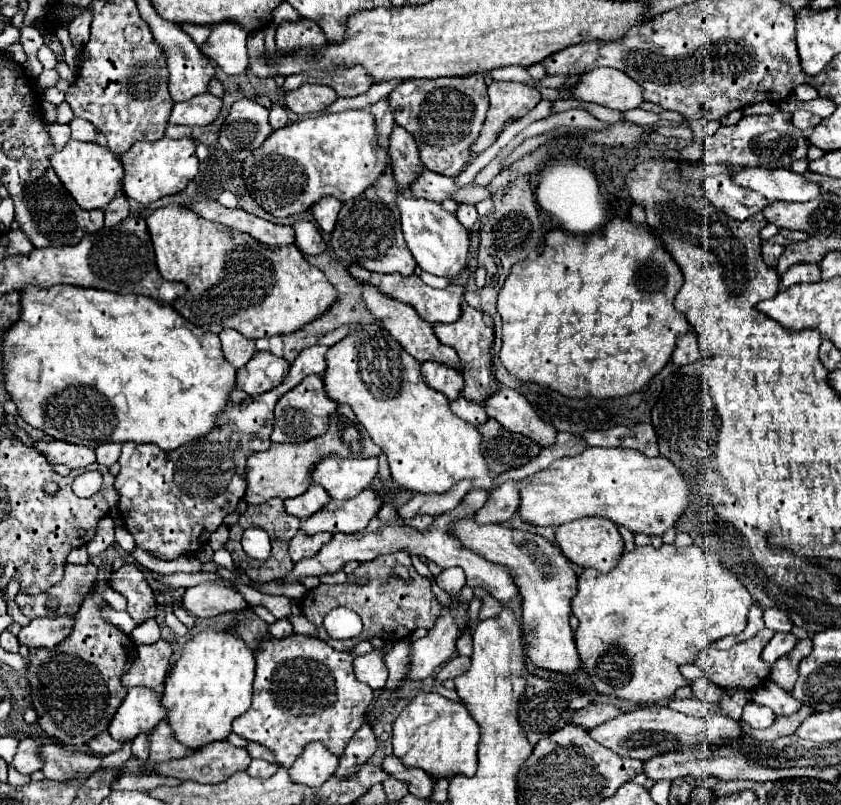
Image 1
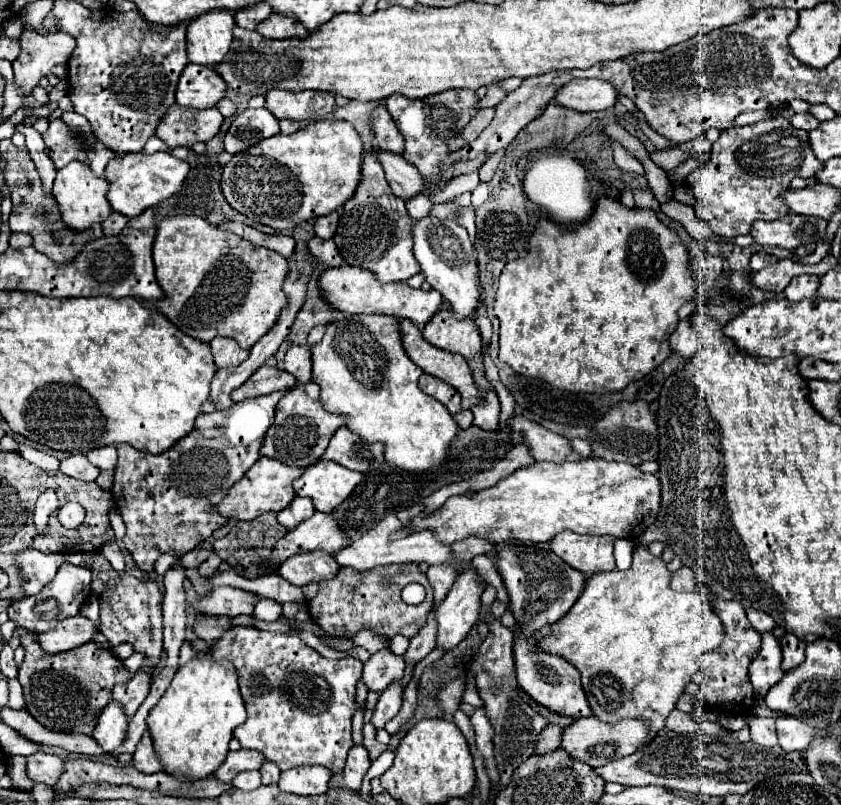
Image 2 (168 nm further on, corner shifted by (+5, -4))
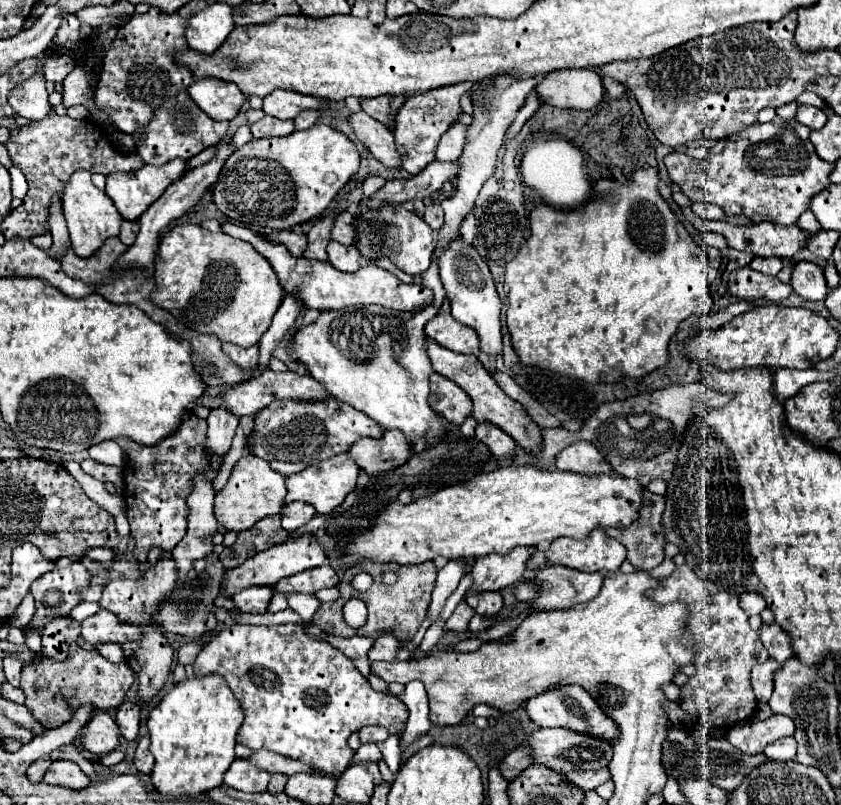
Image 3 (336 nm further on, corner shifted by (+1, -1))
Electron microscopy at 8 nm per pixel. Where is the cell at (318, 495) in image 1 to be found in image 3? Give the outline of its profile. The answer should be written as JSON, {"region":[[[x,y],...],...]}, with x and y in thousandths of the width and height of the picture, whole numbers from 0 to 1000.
{"region":[[[345,624],[335,634],[335,656],[342,661],[352,661],[361,651],[366,651],[376,641],[373,629],[364,624]]]}

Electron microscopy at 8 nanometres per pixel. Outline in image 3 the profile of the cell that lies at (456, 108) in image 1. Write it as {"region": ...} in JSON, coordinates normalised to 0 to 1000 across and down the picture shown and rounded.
{"region":[[[549,102],[549,104],[537,104],[528,107],[523,112],[511,112],[497,119],[483,122],[483,127],[476,132],[471,142],[471,159],[468,159],[468,171],[473,176],[473,186],[478,186],[478,209],[488,216],[502,214],[511,201],[518,199],[518,181],[523,176],[523,169],[545,152],[549,144],[549,132],[547,122],[552,114],[559,114],[561,104]]]}

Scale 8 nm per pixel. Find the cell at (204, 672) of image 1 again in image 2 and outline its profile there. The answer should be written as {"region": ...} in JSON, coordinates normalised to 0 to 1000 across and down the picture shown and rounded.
{"region":[[[228,819],[214,829],[190,866],[190,871],[178,881],[174,901],[183,920],[183,930],[197,960],[212,965],[212,970],[238,970],[250,965],[269,943],[271,923],[283,901],[293,896],[293,881],[288,863],[283,858],[283,839],[273,821],[250,821],[250,819]]]}

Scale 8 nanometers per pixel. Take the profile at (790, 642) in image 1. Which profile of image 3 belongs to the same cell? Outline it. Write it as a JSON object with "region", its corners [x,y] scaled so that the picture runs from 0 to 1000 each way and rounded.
{"region":[[[913,817],[906,825],[899,825],[894,830],[894,855],[901,872],[913,872],[920,852],[920,835],[927,830],[927,822],[920,817]]]}

